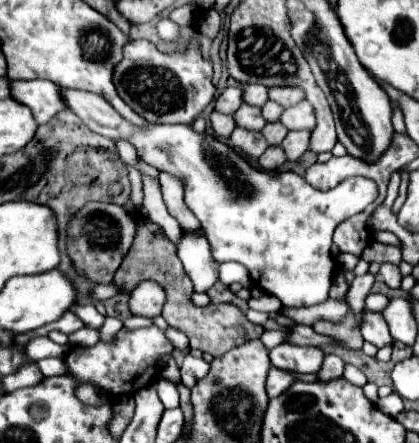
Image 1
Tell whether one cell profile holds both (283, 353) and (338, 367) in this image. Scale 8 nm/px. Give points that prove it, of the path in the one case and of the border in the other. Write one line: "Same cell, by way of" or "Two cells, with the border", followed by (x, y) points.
Two cells, with the border (318, 373), (320, 371), (320, 368), (322, 367), (325, 355)

